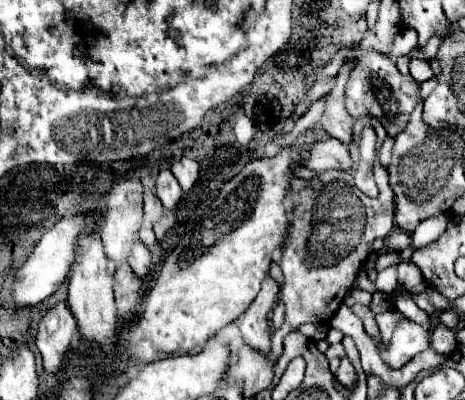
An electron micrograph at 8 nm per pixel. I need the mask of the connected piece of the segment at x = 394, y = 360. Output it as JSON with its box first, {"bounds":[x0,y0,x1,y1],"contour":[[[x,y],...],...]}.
{"bounds":[380,321,430,369],"contour":[[[402,321],[394,331],[390,343],[384,349],[380,349],[380,353],[390,367],[398,369],[428,347],[430,347],[430,333],[426,333],[426,329],[422,329],[418,323]]]}

